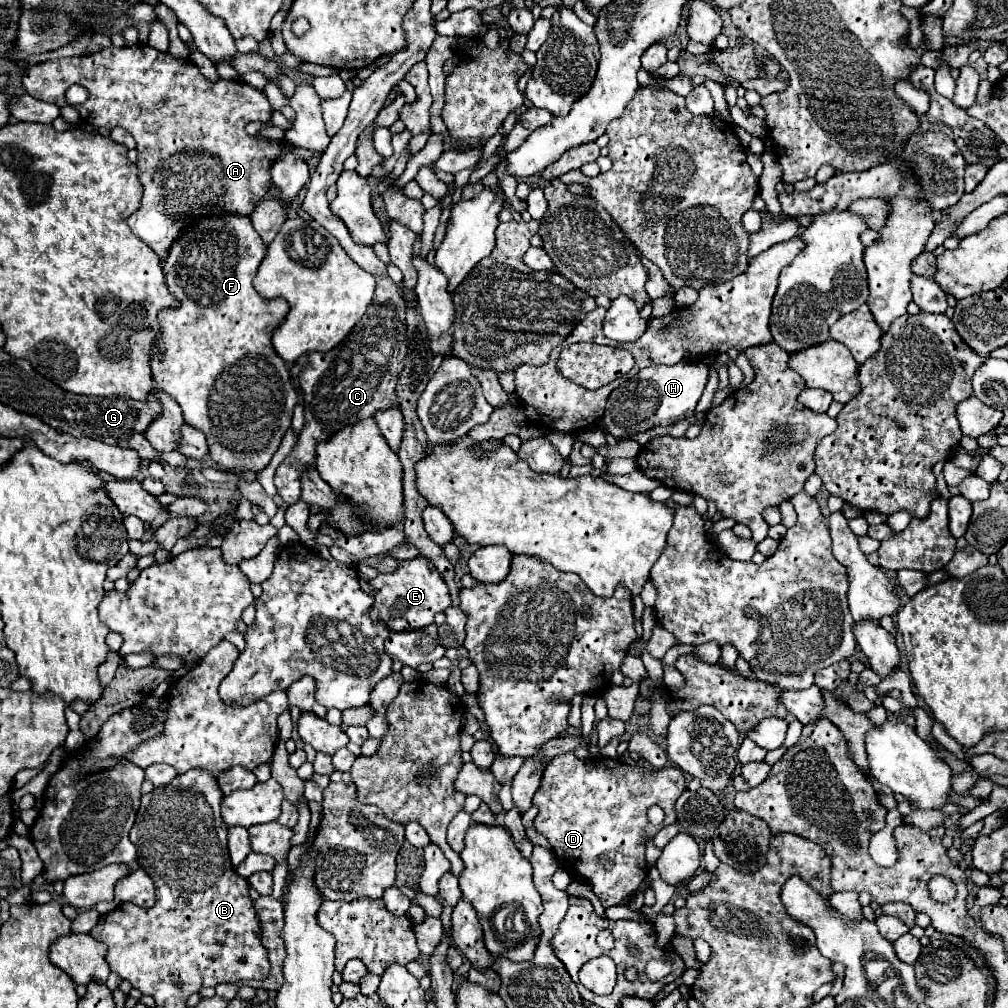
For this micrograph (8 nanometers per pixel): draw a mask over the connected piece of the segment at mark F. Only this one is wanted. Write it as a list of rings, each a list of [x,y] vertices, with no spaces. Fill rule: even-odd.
[[[211,216],[211,218],[201,218],[199,222],[195,222],[195,226],[189,226],[179,240],[175,242],[175,246],[171,246],[169,256],[167,256],[167,264],[163,264],[163,272],[165,272],[165,282],[171,290],[171,294],[181,302],[179,308],[167,308],[159,312],[159,324],[161,324],[161,334],[153,344],[153,356],[151,356],[151,368],[153,368],[153,380],[181,406],[183,412],[183,420],[185,424],[201,430],[207,438],[207,446],[209,446],[209,458],[213,462],[217,462],[219,466],[223,466],[223,470],[253,470],[253,472],[261,472],[269,460],[273,458],[273,454],[277,452],[283,434],[289,430],[291,426],[291,416],[293,416],[293,408],[297,404],[297,392],[293,390],[291,384],[291,376],[289,370],[285,368],[285,362],[275,354],[273,346],[271,346],[271,336],[275,332],[275,328],[279,328],[279,324],[283,322],[283,318],[289,312],[289,304],[283,298],[273,298],[273,300],[261,300],[259,294],[253,288],[253,278],[257,274],[257,268],[265,256],[267,248],[263,246],[263,240],[259,238],[259,234],[255,234],[249,216]]]

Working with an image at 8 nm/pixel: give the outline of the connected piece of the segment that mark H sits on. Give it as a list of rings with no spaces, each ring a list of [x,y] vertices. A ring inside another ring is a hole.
[[[681,360],[673,366],[649,366],[639,370],[633,378],[617,386],[605,408],[605,430],[615,438],[627,438],[631,434],[647,432],[655,426],[669,426],[677,420],[691,418],[695,406],[705,390],[709,368],[703,362]]]

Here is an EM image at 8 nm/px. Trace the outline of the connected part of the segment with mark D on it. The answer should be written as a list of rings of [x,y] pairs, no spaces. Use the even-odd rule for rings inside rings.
[[[575,754],[555,756],[547,768],[541,782],[539,792],[533,796],[533,804],[539,814],[535,818],[535,828],[541,832],[553,846],[553,852],[559,864],[575,878],[589,880],[593,884],[593,892],[599,896],[601,904],[617,906],[625,898],[631,898],[639,884],[647,878],[647,862],[645,862],[645,840],[653,838],[663,826],[673,824],[675,818],[675,802],[685,790],[685,776],[675,766],[665,766],[661,770],[635,768],[623,764],[619,760],[597,758],[597,760],[579,760]],[[657,804],[665,812],[665,820],[659,826],[653,826],[647,820],[647,810]]]

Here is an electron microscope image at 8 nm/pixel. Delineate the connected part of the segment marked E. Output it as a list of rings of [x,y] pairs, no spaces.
[[[423,556],[403,560],[395,574],[381,574],[371,580],[371,586],[375,588],[375,606],[371,608],[371,618],[383,618],[383,622],[393,632],[423,628],[433,622],[433,616],[437,612],[443,612],[447,606],[451,606],[449,586],[441,578],[433,562]]]

